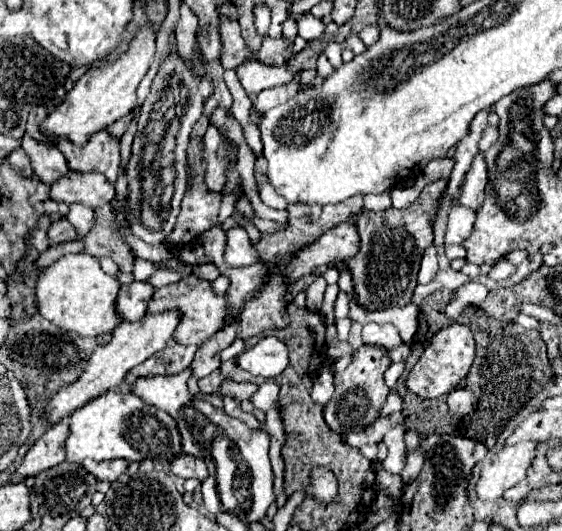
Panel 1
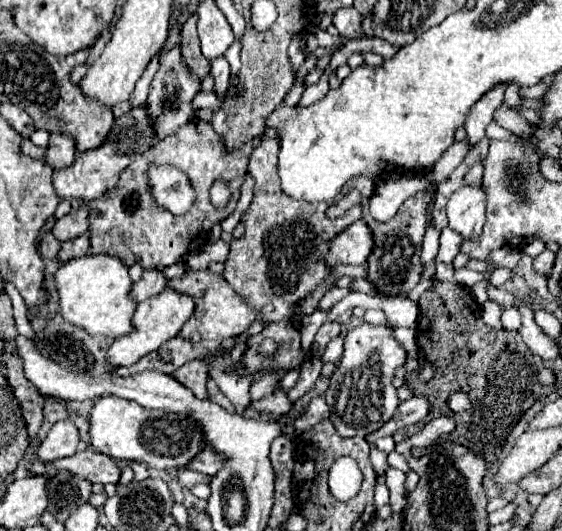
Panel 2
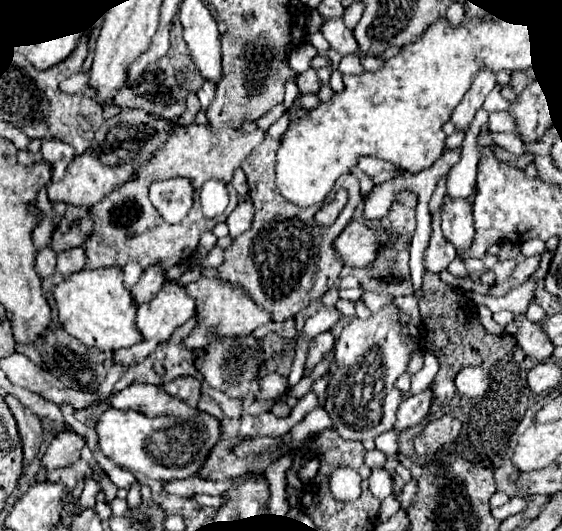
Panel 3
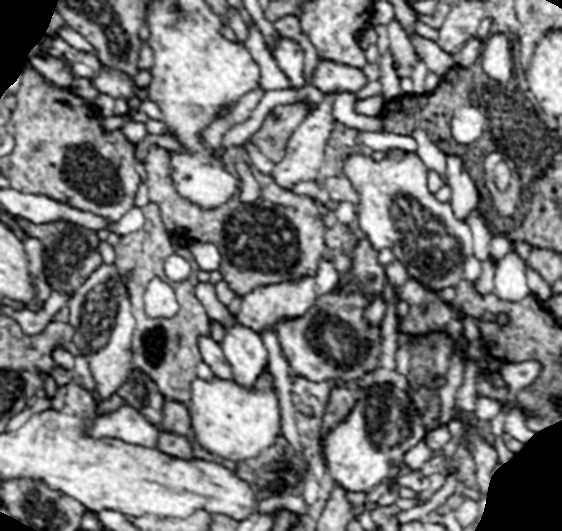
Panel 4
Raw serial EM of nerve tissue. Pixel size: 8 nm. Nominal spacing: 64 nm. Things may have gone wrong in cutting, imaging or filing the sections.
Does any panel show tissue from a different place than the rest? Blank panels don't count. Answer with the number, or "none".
none

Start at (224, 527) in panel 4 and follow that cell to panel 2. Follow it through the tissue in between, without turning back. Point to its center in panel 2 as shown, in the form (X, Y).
(0, 308)

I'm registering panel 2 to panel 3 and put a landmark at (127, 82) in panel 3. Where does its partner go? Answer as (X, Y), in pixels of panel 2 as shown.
(139, 71)

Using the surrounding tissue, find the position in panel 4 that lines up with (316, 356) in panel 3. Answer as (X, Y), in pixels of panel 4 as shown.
(371, 267)

